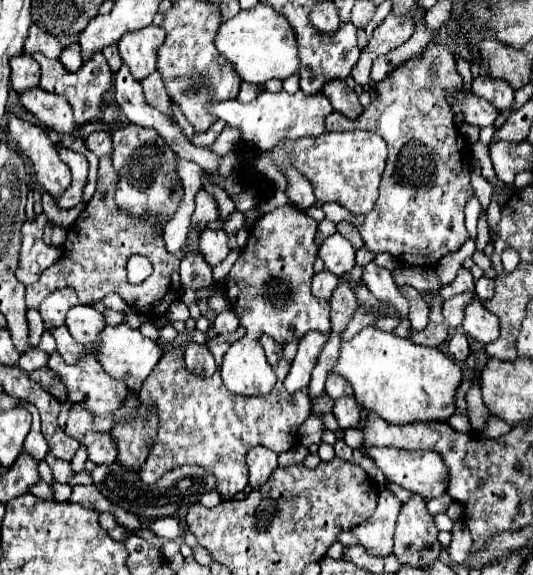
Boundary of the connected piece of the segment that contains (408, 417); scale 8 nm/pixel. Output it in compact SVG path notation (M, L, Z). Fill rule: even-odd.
M366 327L350 341L342 341L334 373L342 375L354 389L356 401L384 421L404 425L412 421L446 421L456 405L454 393L462 381L460 367L434 347L416 345L394 333Z

